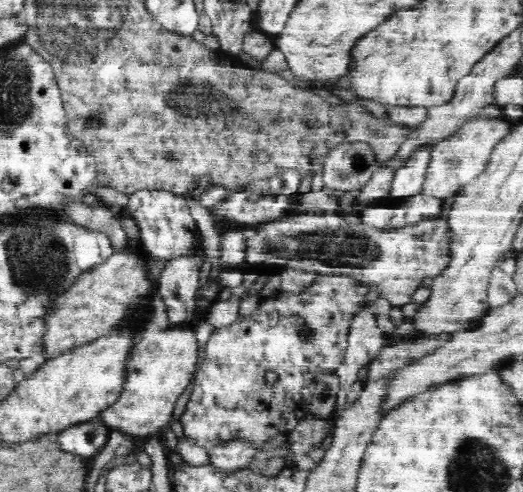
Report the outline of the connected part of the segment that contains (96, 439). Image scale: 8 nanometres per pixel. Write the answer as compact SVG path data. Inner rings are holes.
M92 417L90 421L76 424L64 433L60 433L60 447L70 453L78 453L84 457L95 456L108 443L111 429L100 419Z

